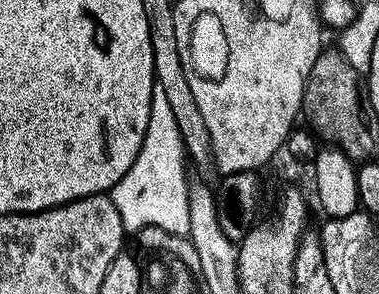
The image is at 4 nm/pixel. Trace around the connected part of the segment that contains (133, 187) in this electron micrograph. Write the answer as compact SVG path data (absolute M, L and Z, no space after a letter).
M161 84L154 85L151 96L151 114L139 156L135 164L112 188L111 197L126 232L136 232L154 226L163 232L188 235L189 230L189 178L185 175L185 142L177 127L177 114L173 102Z

